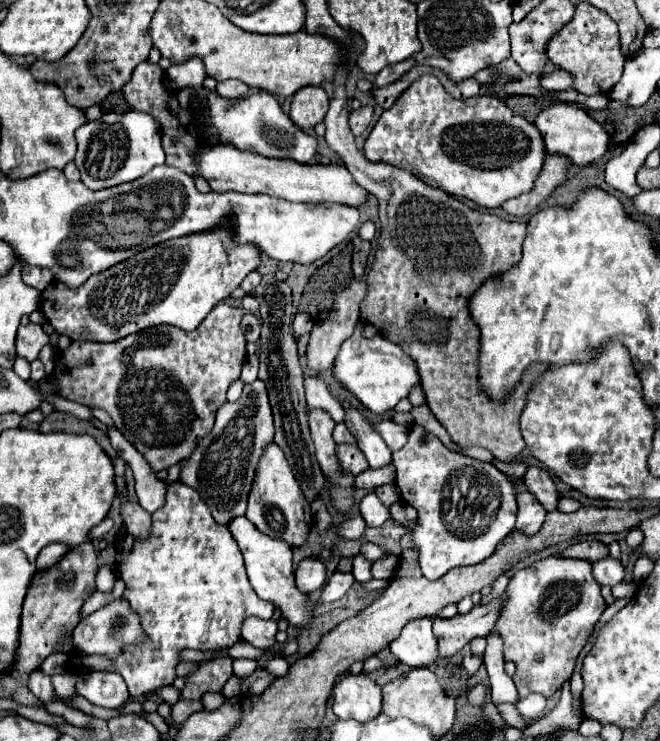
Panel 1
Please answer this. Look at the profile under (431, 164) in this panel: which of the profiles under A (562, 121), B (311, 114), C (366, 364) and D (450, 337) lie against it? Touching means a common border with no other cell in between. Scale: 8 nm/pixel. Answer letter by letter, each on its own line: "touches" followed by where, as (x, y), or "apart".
A: touches (541, 137)
B: apart
C: apart
D: touches (410, 173)

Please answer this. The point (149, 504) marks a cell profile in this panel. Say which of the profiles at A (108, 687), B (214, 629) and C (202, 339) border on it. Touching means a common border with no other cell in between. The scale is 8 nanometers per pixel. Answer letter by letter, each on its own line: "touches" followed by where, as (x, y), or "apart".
A: apart
B: touches (164, 500)
C: touches (136, 448)

